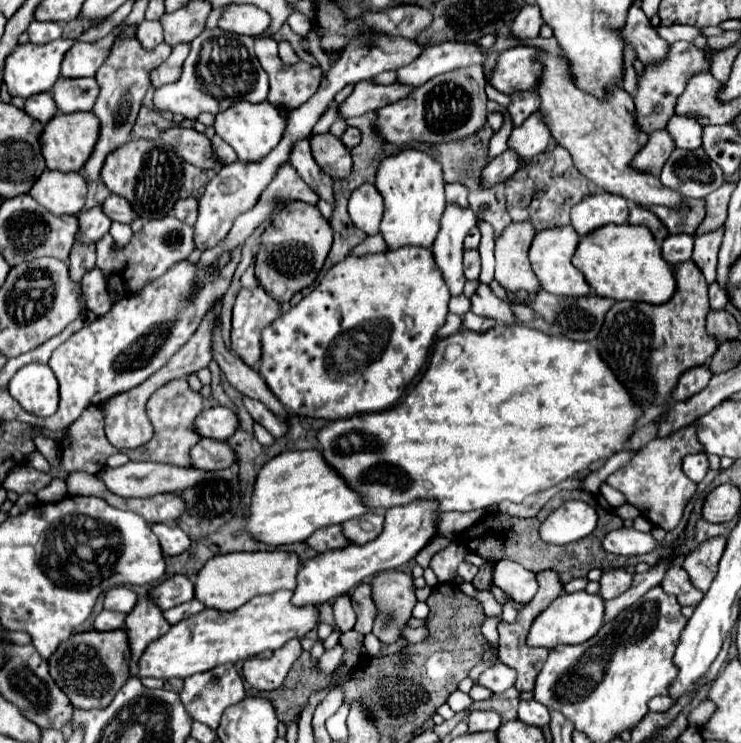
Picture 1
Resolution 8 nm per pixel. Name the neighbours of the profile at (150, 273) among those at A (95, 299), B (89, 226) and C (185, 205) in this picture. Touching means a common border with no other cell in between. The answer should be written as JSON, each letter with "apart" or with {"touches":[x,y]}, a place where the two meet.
{"A":{"touches":[105,283]},"B":{"touches":[100,238]},"C":{"touches":[181,220]}}

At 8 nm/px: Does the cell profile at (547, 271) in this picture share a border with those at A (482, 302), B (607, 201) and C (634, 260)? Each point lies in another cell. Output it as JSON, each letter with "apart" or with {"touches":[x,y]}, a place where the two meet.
{"A":"apart","B":{"touches":[575,230]},"C":{"touches":[578,268]}}

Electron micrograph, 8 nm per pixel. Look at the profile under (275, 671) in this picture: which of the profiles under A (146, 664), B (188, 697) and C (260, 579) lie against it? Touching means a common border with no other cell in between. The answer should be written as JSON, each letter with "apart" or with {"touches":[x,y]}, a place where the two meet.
{"A":{"touches":[286,641]},"B":{"touches":[244,680]},"C":"apart"}

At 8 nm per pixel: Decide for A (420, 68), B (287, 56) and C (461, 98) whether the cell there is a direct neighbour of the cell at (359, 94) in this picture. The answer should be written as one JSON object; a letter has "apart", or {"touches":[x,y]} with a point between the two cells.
{"A":{"touches":[403,84]},"B":"apart","C":{"touches":[395,100]}}

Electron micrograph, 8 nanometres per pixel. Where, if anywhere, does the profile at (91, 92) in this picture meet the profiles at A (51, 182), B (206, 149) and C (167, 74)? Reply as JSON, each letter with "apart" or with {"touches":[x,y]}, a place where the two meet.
{"A":"apart","B":"apart","C":"apart"}

